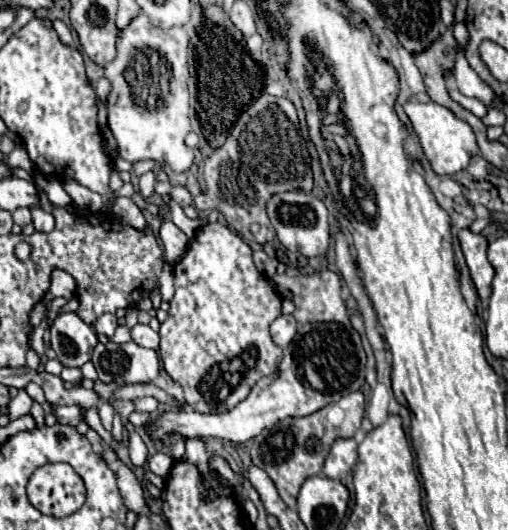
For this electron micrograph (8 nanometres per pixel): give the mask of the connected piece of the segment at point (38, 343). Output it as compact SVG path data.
M48 317L42 320L39 326L35 328L31 336L31 347L40 357L45 353L43 336L46 330L47 322Z

